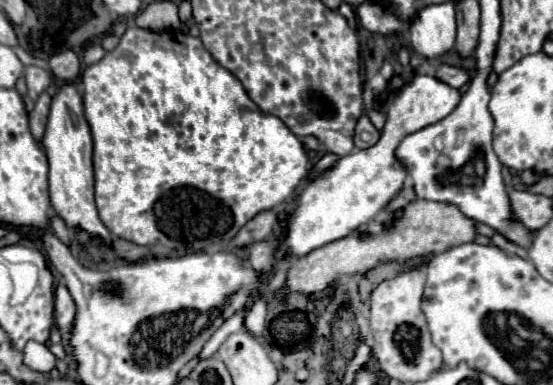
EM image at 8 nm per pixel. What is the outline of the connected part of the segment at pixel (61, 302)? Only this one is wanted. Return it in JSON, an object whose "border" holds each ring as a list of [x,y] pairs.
{"border":[[[60,281],[56,285],[56,305],[54,305],[54,317],[56,317],[56,325],[62,331],[62,345],[64,349],[70,353],[70,345],[68,345],[68,337],[70,337],[70,327],[76,315],[76,305],[66,289],[66,285]]]}

